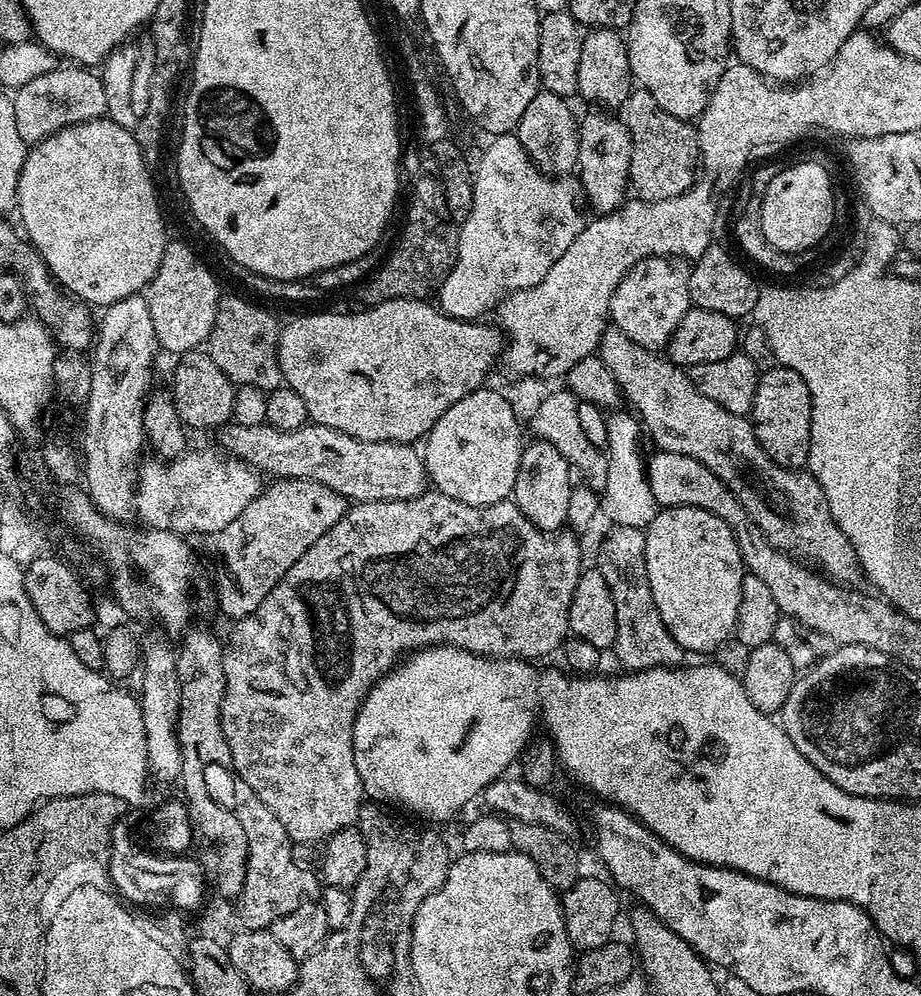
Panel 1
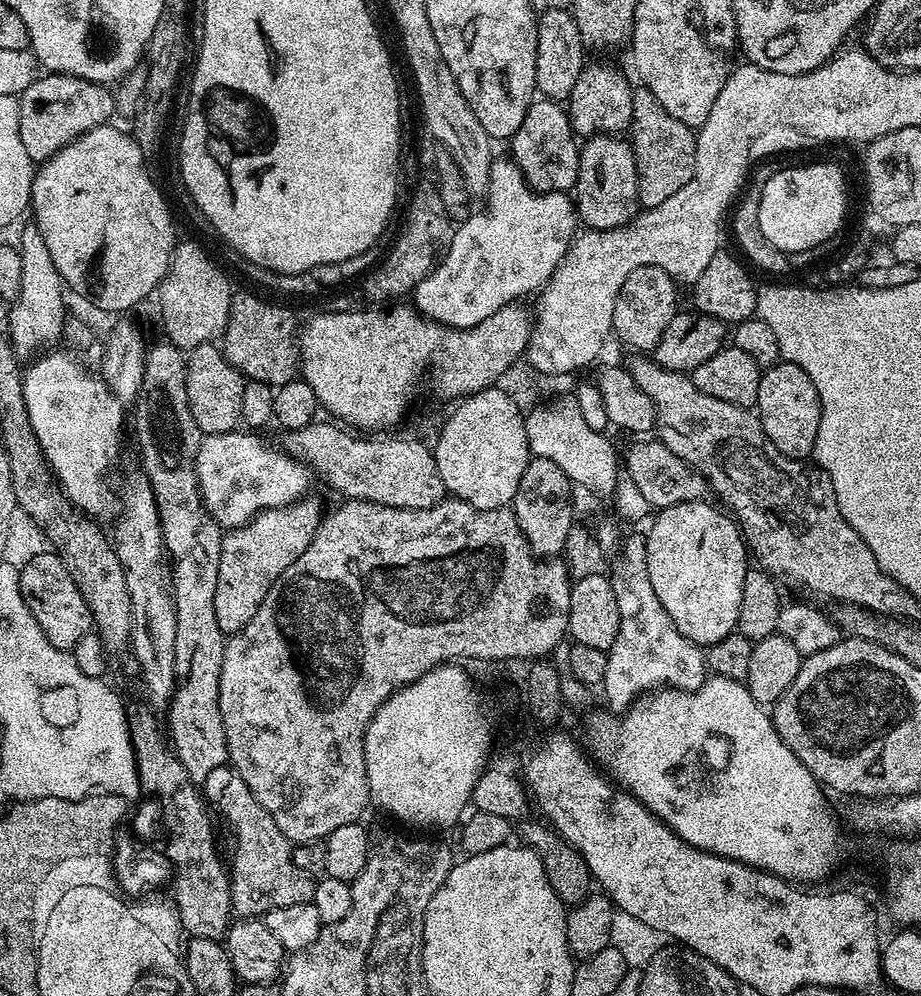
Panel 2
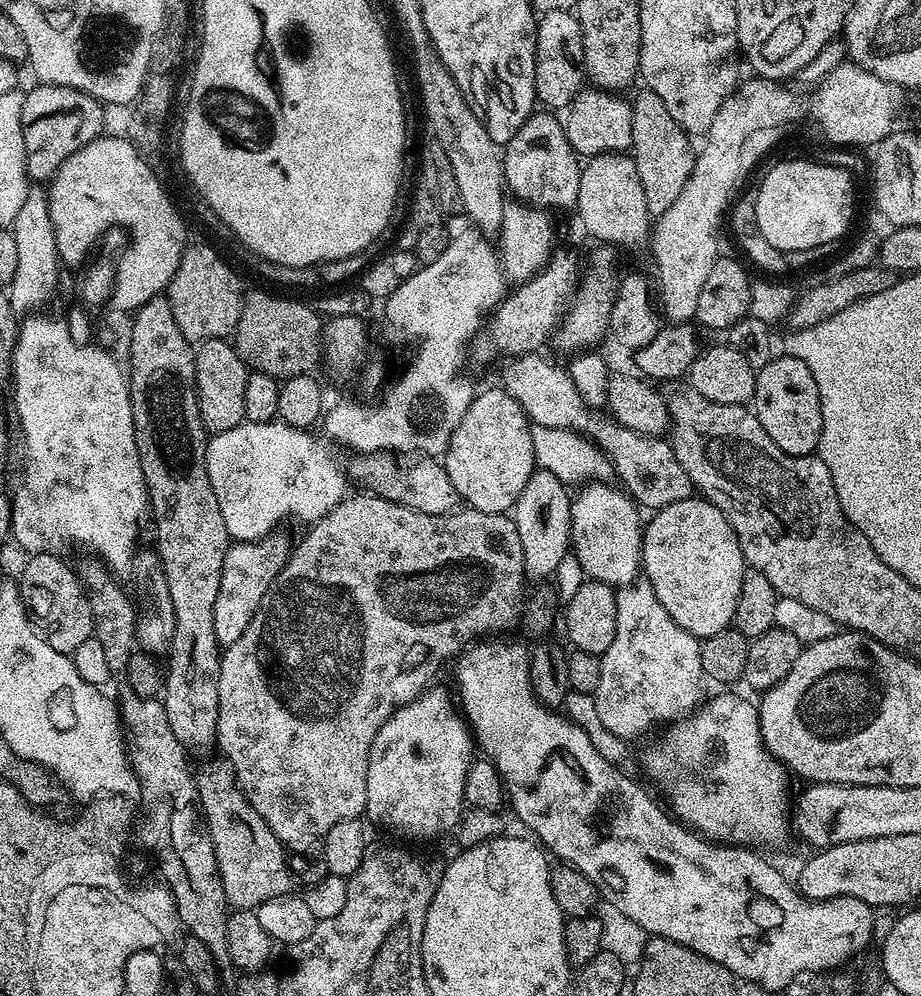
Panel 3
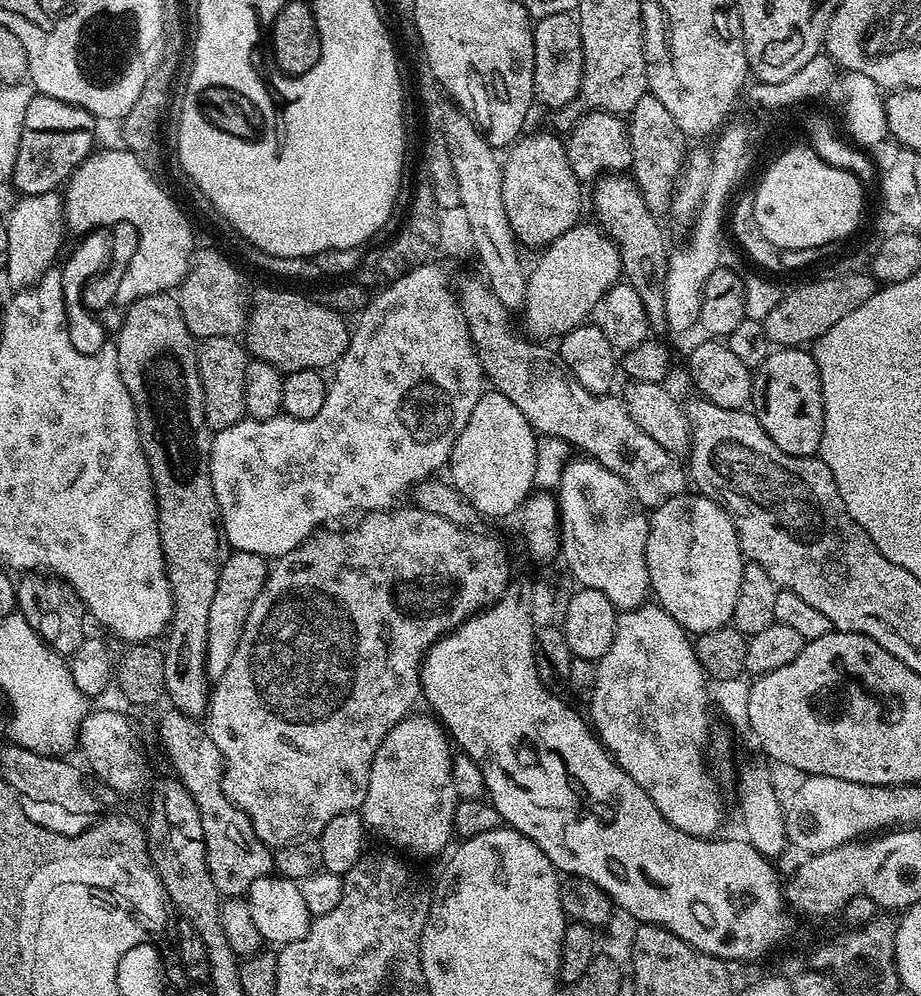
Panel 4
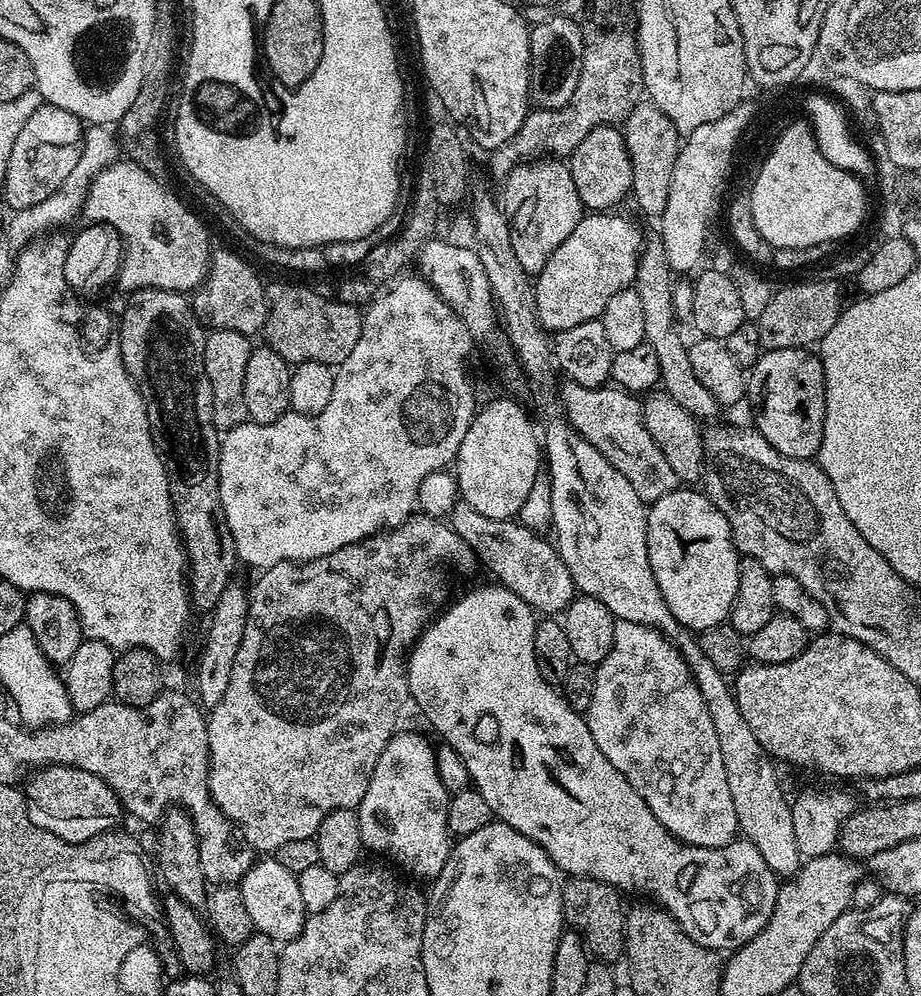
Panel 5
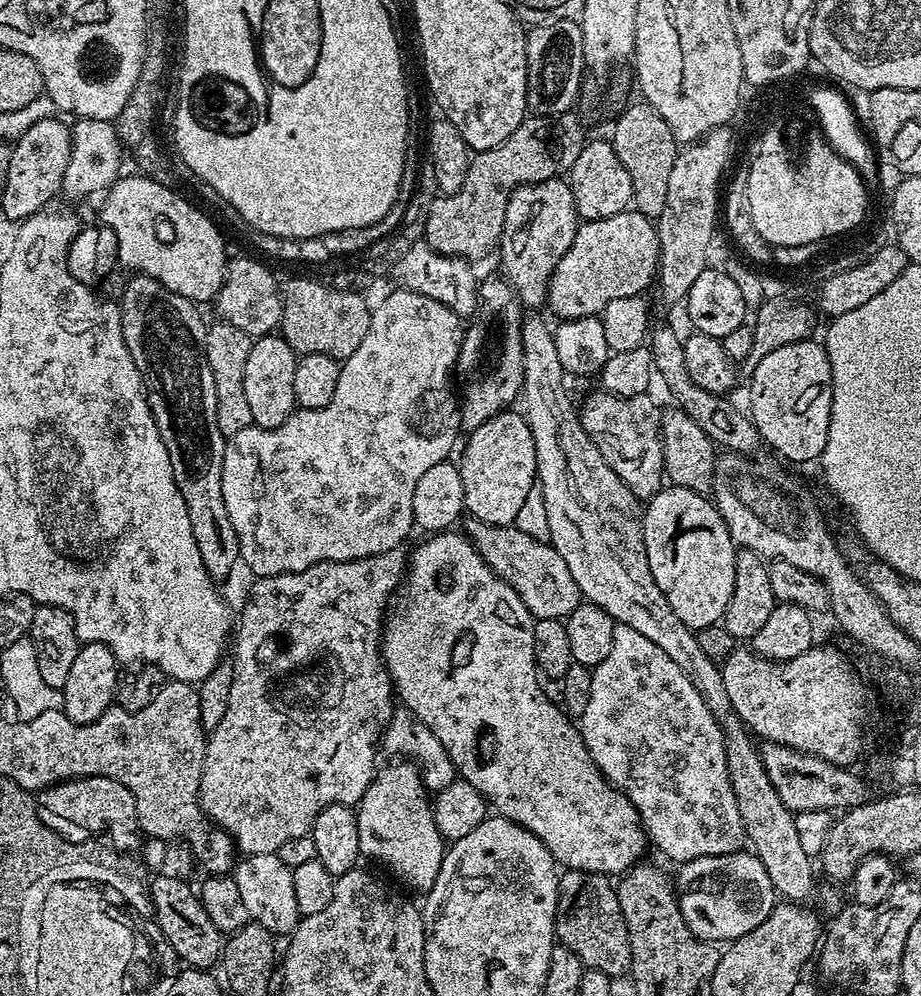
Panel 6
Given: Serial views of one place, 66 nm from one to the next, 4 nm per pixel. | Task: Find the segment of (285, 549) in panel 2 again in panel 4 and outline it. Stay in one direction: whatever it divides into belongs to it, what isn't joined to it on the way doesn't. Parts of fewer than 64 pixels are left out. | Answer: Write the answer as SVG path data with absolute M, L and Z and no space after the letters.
M233 551L226 566L222 566L206 625L206 674L209 681L218 682L222 674L226 674L226 666L230 666L230 658L234 658L234 650L242 638L242 630L246 630L250 606L254 606L254 598L258 598L262 586L268 581L269 571L270 564L265 557L249 552Z

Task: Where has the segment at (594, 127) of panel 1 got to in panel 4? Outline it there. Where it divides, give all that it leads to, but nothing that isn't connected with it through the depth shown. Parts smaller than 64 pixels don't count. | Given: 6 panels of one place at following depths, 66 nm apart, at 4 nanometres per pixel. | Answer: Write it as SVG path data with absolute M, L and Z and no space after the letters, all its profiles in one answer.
M610 174L595 183L594 190L594 210L597 214L595 221L599 227L603 228L620 249L621 273L626 282L634 286L638 296L642 299L642 306L646 309L649 329L656 334L667 331L670 324L670 317L667 309L667 278L668 278L668 258L670 248L666 246L666 240L660 226L661 221L650 213L646 207L645 199L642 198L640 188L636 181L624 174Z

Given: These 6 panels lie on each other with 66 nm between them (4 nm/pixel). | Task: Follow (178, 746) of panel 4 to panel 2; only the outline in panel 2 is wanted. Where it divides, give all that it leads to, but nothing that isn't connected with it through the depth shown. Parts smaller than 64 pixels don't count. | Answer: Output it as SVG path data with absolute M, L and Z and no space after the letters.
M237 779L224 792L220 804L224 807L224 820L232 831L232 864L230 860L230 879L232 882L232 910L240 918L263 918L268 912L280 907L310 904L316 893L317 881L302 870L298 870L292 861L293 845L278 830L278 822L254 798L246 782Z

